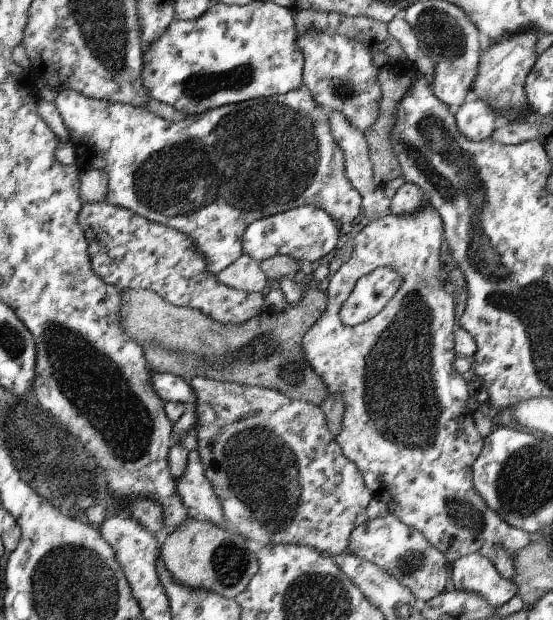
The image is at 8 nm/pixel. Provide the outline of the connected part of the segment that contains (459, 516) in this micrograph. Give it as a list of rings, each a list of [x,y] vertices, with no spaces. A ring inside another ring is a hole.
[[[427,200],[427,204],[416,215],[394,216],[388,214],[382,218],[370,221],[360,232],[356,233],[354,238],[355,249],[352,256],[346,262],[342,263],[338,272],[330,278],[326,292],[327,307],[324,314],[306,332],[301,342],[301,350],[303,351],[305,363],[310,365],[310,368],[322,379],[330,394],[338,393],[342,396],[345,409],[342,415],[340,432],[335,436],[335,441],[340,445],[343,455],[360,469],[363,479],[373,492],[373,496],[380,499],[383,503],[386,503],[390,514],[399,518],[400,522],[422,532],[442,552],[447,558],[448,563],[451,564],[453,560],[460,558],[460,556],[478,553],[489,558],[494,563],[497,571],[505,579],[511,580],[515,575],[513,554],[518,549],[524,548],[531,541],[532,536],[504,522],[502,517],[498,516],[485,503],[485,500],[473,487],[473,462],[475,458],[478,458],[482,450],[483,438],[476,428],[472,417],[473,411],[468,404],[470,394],[468,393],[467,376],[458,374],[453,365],[457,355],[455,352],[454,297],[452,297],[451,289],[448,288],[445,273],[440,263],[440,248],[442,248],[442,240],[444,238],[441,216]],[[378,267],[390,267],[403,278],[399,289],[374,318],[353,327],[345,325],[339,315],[341,306],[350,296],[358,279],[375,271]]]

